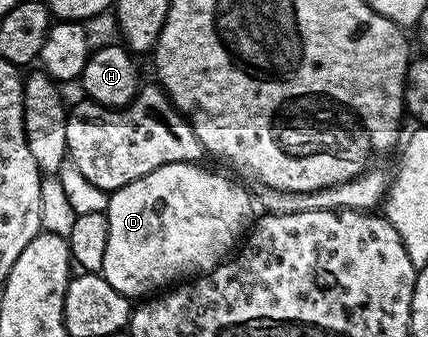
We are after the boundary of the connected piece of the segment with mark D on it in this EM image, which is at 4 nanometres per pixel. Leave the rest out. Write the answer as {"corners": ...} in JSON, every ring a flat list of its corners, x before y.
{"corners":[[187,161,163,165,150,171,150,175,142,175,142,179,134,179,134,183,126,183,126,187,109,196,106,212,110,223,110,239,106,239,102,276,108,280,110,287,114,287,114,291,129,299,147,298,185,279,211,273,241,244,254,221,254,197,242,186,202,166]]}

